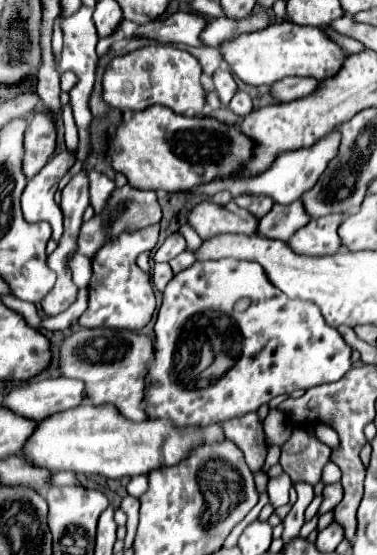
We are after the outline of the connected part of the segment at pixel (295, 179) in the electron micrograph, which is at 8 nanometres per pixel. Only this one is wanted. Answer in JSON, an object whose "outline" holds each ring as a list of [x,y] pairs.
{"outline":[[[329,132],[325,138],[321,138],[317,144],[313,144],[311,148],[301,148],[301,150],[293,150],[293,152],[283,152],[275,158],[275,162],[271,164],[271,168],[267,168],[265,172],[257,174],[257,176],[245,176],[245,178],[231,178],[231,180],[215,180],[213,184],[205,184],[199,186],[199,192],[211,196],[219,190],[227,190],[231,192],[233,198],[249,194],[249,196],[269,196],[275,204],[291,204],[295,200],[301,198],[301,194],[305,190],[309,190],[317,178],[321,176],[321,172],[327,168],[327,162],[337,154],[339,148],[339,132]]]}

